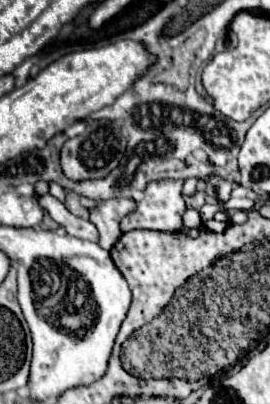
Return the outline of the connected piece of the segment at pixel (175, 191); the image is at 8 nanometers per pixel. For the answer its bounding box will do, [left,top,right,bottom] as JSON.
[120,180,198,238]

